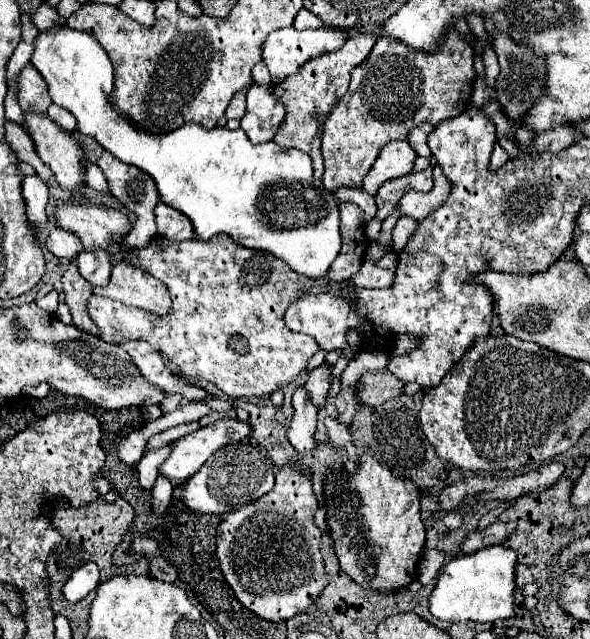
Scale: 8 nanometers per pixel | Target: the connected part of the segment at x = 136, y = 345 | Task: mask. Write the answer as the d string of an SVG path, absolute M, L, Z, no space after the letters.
M133 341L133 343L123 343L121 345L129 355L131 359L135 361L137 369L141 371L141 377L145 381L149 381L151 385L155 385L157 389L161 389L165 395L175 395L179 393L181 397L185 397L187 401L205 401L205 399L211 399L213 395L203 389L203 387L197 387L197 385L191 385L191 383L185 383L183 379L179 379L177 375L171 373L171 369L163 363L161 355L149 347L147 341Z

